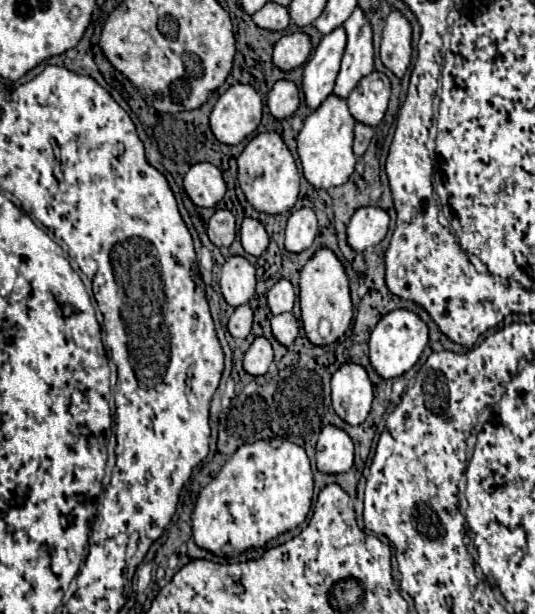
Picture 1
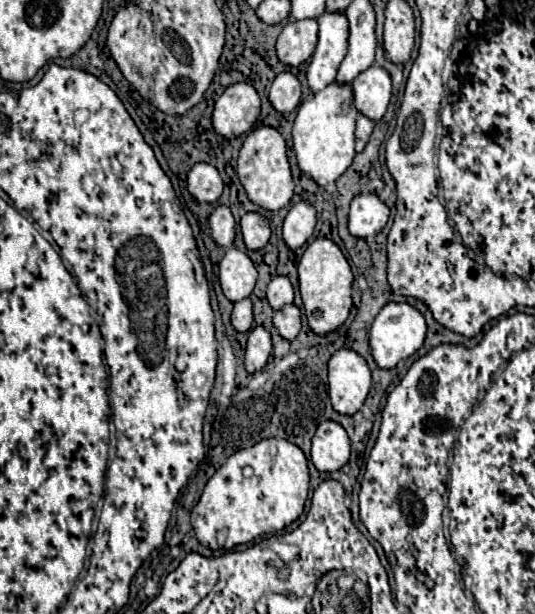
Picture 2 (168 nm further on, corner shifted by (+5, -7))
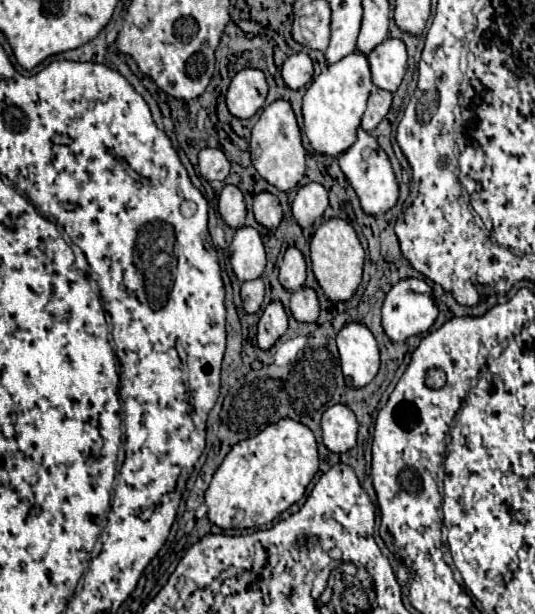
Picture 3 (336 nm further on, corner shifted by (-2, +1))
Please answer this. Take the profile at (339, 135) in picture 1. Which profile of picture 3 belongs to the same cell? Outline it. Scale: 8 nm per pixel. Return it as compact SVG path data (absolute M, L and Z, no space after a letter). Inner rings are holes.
M352 51L344 59L328 65L310 83L304 95L302 113L304 113L304 131L314 151L322 155L338 157L356 141L356 127L360 127L372 87L374 83L372 83L372 73L368 67L368 57L360 51Z

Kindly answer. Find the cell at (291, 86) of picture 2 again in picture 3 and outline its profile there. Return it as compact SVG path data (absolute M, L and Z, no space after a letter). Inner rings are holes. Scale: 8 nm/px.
M300 51L290 55L282 65L282 77L290 89L300 89L312 79L312 59L308 53Z

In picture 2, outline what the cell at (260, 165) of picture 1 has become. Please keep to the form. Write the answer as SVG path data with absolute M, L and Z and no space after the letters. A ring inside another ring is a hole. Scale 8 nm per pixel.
M259 127L251 131L239 151L237 159L237 177L249 197L251 203L267 209L267 211L279 211L291 203L293 197L293 177L289 169L289 161L285 155L285 139L281 133L273 127Z

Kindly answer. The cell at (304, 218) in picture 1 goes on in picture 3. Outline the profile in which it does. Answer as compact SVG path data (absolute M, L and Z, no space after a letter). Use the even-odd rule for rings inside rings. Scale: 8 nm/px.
M306 183L298 189L292 201L292 213L300 227L310 227L316 219L322 217L328 207L326 189L320 183Z

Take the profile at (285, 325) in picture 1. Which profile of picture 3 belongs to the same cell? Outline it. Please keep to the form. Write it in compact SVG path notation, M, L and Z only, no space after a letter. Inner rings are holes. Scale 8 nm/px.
M300 287L290 297L290 311L296 317L296 321L314 323L320 315L320 303L318 295L312 287Z

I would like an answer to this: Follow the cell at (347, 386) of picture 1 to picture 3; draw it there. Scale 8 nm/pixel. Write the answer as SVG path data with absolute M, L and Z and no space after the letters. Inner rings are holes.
M348 323L340 329L336 345L346 385L354 389L368 385L376 377L380 365L380 351L372 331L368 331L364 323Z

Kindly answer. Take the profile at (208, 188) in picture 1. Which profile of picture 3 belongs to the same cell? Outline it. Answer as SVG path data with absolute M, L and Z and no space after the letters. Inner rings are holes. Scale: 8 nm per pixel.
M206 147L198 155L198 167L200 167L200 173L204 179L224 181L228 177L228 171L230 171L230 161L226 159L226 155L220 149Z

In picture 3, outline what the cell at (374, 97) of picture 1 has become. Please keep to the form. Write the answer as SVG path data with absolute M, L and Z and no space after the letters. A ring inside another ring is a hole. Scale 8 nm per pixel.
M388 37L384 39L384 43L376 45L370 51L368 61L370 61L374 85L394 93L408 69L406 45L396 37Z

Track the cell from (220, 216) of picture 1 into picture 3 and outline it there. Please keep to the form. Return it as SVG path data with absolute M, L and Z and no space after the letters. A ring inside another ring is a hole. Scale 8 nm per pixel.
M224 185L218 197L218 211L230 227L244 225L244 217L246 217L244 193L236 185Z

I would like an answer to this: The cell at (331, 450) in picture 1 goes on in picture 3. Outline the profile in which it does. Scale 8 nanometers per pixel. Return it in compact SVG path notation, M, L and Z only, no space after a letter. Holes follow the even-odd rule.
M332 405L322 415L322 439L334 453L344 453L356 445L358 421L346 405Z

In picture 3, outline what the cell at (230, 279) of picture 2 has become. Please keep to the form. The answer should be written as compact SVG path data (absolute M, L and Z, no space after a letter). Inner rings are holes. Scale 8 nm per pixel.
M240 227L230 243L230 263L240 281L258 279L266 267L266 253L260 233L254 227Z

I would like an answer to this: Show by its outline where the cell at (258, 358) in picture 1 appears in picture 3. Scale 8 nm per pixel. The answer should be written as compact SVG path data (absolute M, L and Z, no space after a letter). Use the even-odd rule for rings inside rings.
M270 301L258 321L258 347L270 349L288 329L288 315L280 301Z

